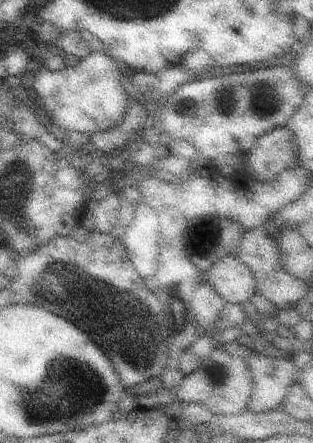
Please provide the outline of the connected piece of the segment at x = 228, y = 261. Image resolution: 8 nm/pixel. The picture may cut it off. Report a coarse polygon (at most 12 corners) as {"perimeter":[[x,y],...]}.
{"perimeter":[[221,256],[205,282],[227,302],[257,302],[257,282],[237,256]]}

